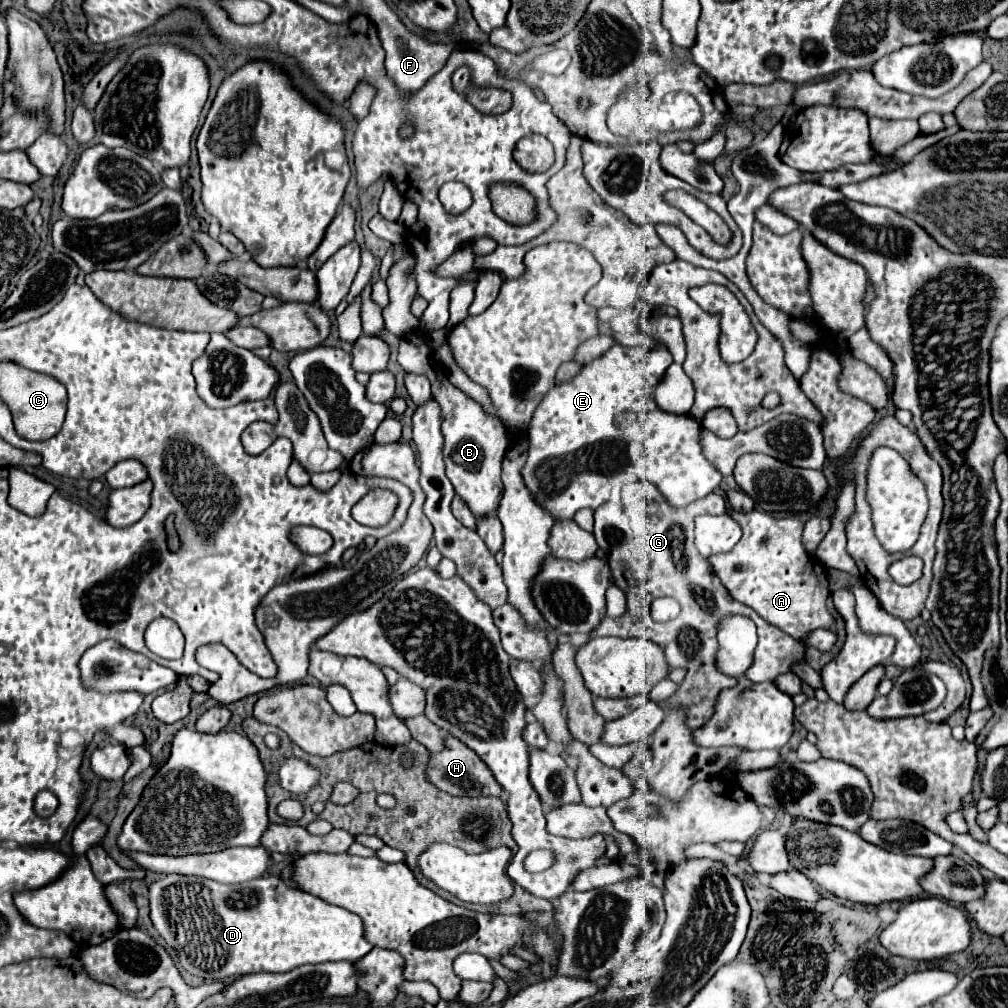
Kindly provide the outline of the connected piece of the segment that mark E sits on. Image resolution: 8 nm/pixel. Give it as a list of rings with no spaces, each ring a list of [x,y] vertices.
[[[658,340],[652,350],[616,344],[600,358],[584,364],[572,380],[552,386],[546,392],[528,426],[528,458],[520,474],[536,504],[548,510],[554,522],[570,520],[582,508],[596,510],[610,500],[612,488],[642,476],[644,480],[650,480],[660,490],[664,500],[674,508],[682,508],[704,498],[720,484],[720,472],[716,472],[716,468],[712,468],[712,464],[708,464],[708,460],[702,456],[698,444],[700,424],[690,420],[686,414],[674,416],[656,408],[654,386],[660,382],[660,376],[664,376],[670,364],[672,354]]]

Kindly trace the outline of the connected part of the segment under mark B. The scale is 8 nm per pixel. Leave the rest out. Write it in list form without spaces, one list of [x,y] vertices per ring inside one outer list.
[[[422,328],[406,334],[400,344],[398,362],[400,366],[410,374],[422,374],[432,384],[434,400],[442,408],[442,434],[444,434],[444,462],[446,462],[446,476],[452,482],[456,494],[468,504],[470,512],[476,518],[490,516],[498,510],[504,484],[502,484],[502,460],[506,454],[506,448],[510,444],[508,430],[500,424],[496,416],[490,416],[480,402],[464,394],[460,388],[448,382],[442,368],[432,360],[432,352],[426,346],[428,336]]]

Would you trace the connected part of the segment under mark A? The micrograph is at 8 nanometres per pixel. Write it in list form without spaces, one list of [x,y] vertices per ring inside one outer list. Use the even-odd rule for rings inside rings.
[[[730,510],[730,516],[742,526],[742,538],[728,554],[710,556],[708,562],[712,564],[716,576],[722,580],[722,584],[728,588],[728,592],[734,596],[734,600],[750,606],[756,610],[766,622],[778,626],[792,638],[800,640],[814,628],[826,628],[834,624],[834,618],[830,616],[826,608],[826,600],[830,598],[830,584],[826,570],[818,560],[814,560],[802,544],[802,524],[798,518],[774,518],[765,511],[752,510],[752,512],[736,512]]]

